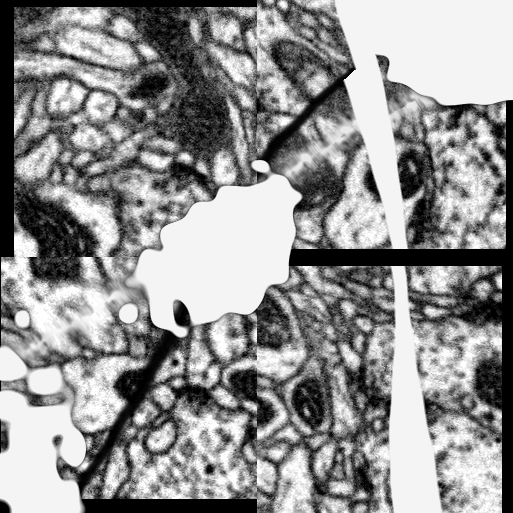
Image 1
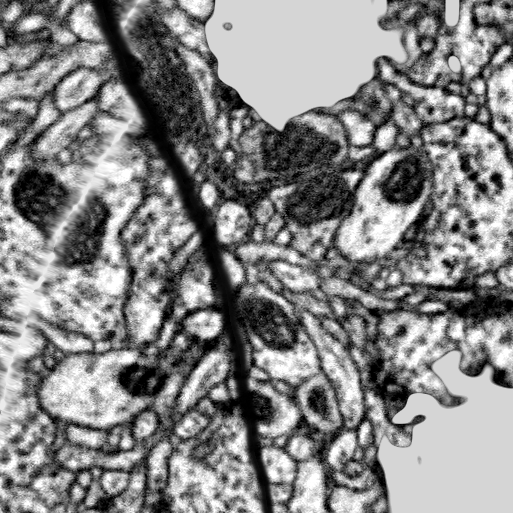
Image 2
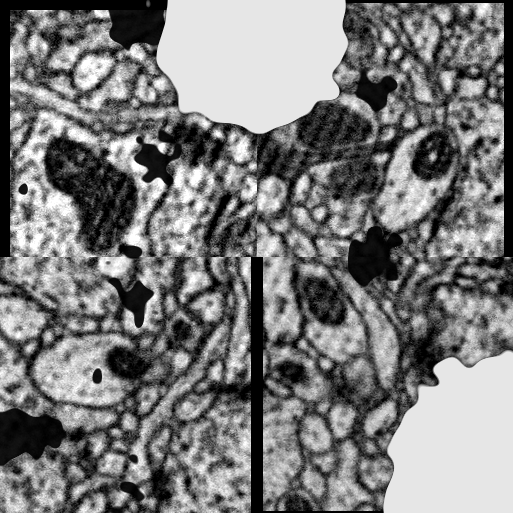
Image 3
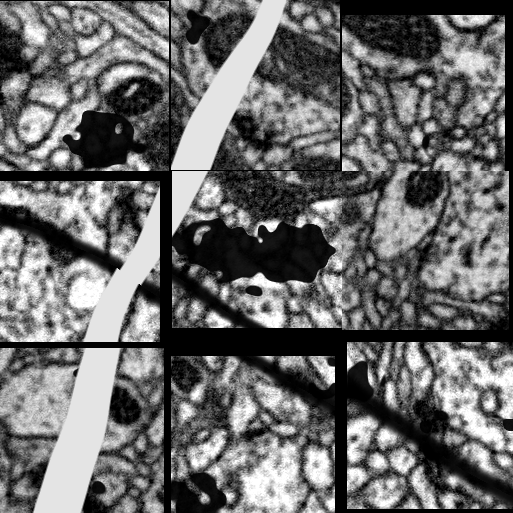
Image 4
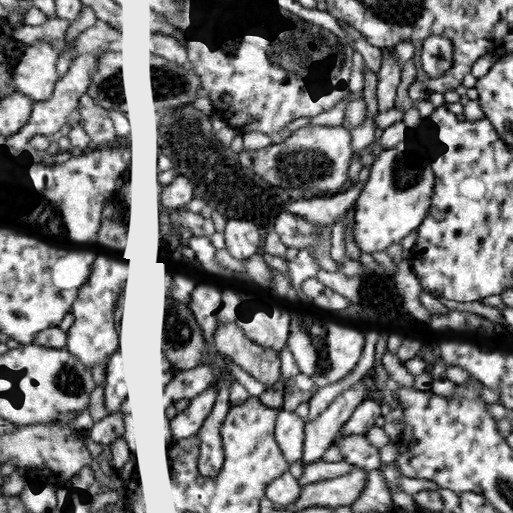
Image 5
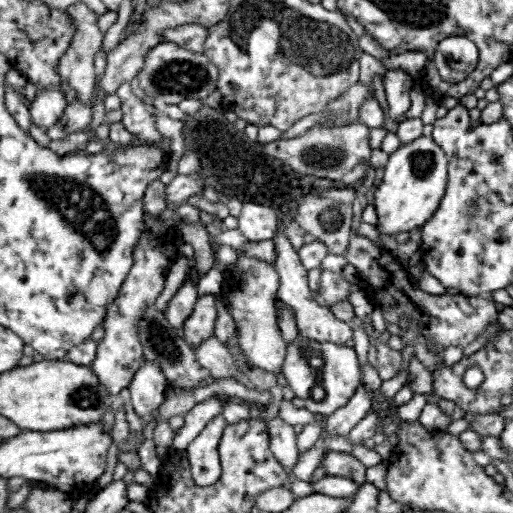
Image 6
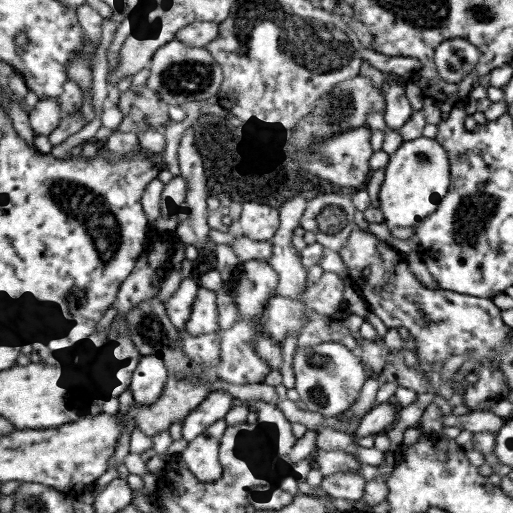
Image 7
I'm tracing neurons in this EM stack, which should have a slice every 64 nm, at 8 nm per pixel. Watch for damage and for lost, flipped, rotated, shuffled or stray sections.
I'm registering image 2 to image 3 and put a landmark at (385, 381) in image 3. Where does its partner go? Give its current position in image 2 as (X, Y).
(346, 408)

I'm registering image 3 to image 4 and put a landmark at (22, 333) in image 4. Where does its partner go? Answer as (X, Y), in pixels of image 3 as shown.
(54, 298)

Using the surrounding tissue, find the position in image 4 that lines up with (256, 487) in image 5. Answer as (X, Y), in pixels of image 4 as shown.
(280, 512)

